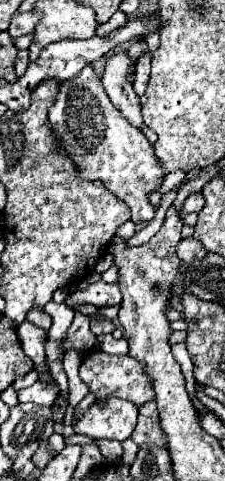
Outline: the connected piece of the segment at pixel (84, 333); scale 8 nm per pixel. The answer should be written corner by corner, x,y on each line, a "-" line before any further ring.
75,312
75,320
67,332
67,340
63,344
63,350
67,352
69,348
75,348
79,352
87,352
95,346
95,336
91,334
89,330
89,322
91,322
91,316
83,314
83,312

